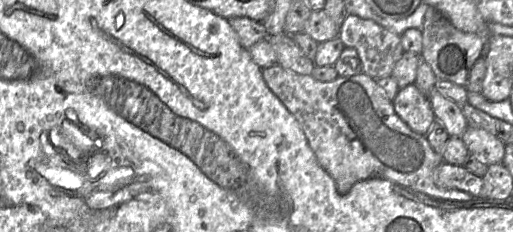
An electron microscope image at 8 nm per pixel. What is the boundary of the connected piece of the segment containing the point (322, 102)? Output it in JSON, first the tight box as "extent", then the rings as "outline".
{"extent":[262,64,474,201],"outline":[[[275,64],[262,69],[262,76],[269,89],[298,121],[319,165],[333,178],[341,194],[348,192],[359,181],[384,178],[438,199],[468,201],[474,198],[468,192],[443,188],[434,182],[433,172],[443,161],[441,152],[436,152],[431,147],[426,135],[414,132],[401,120],[394,109],[393,101],[387,97],[377,80],[369,75],[361,73],[353,76],[338,76],[333,81],[324,82],[316,80],[312,75],[298,74]]]}

